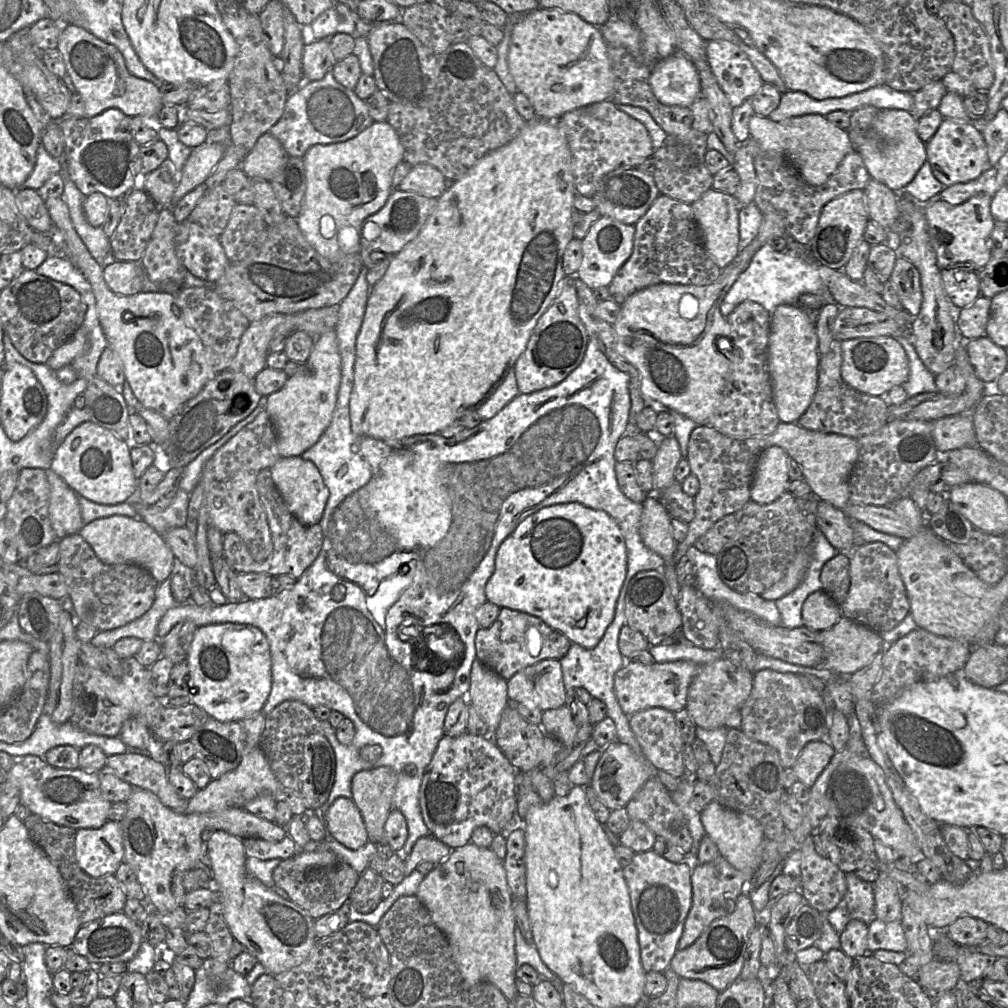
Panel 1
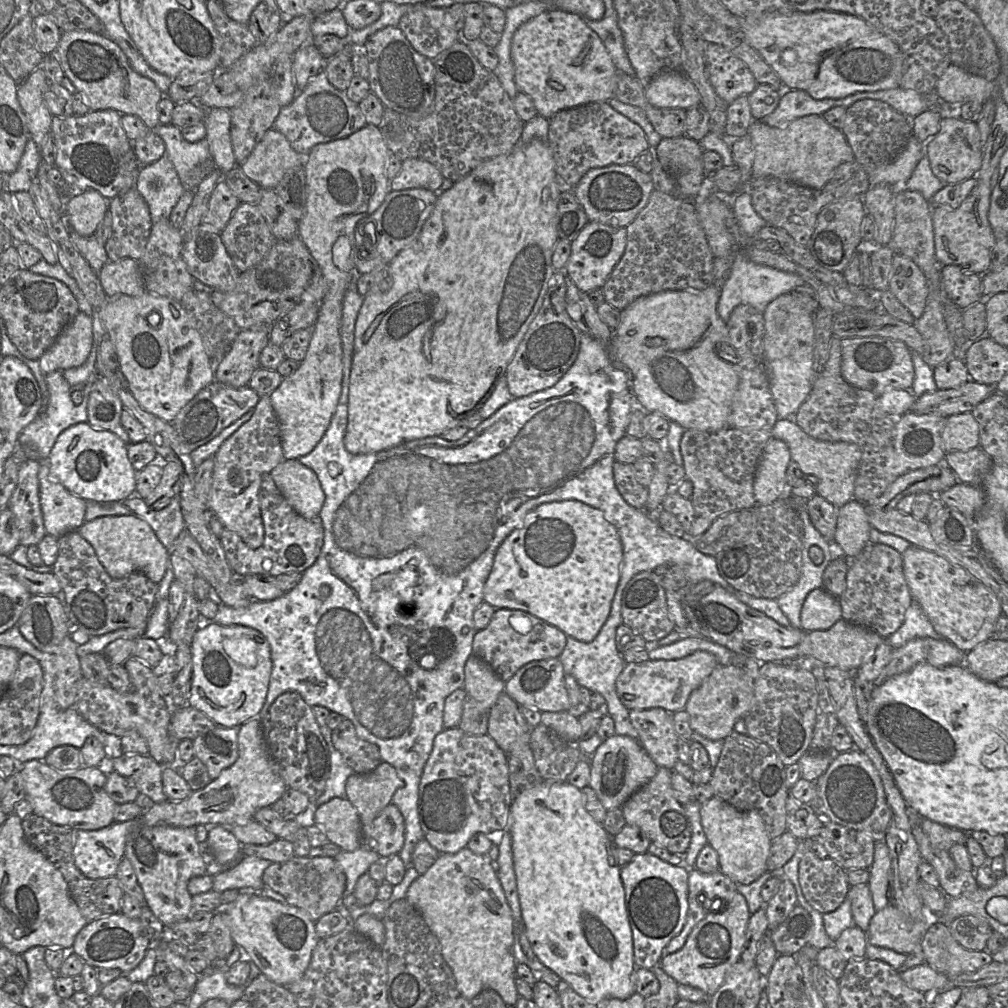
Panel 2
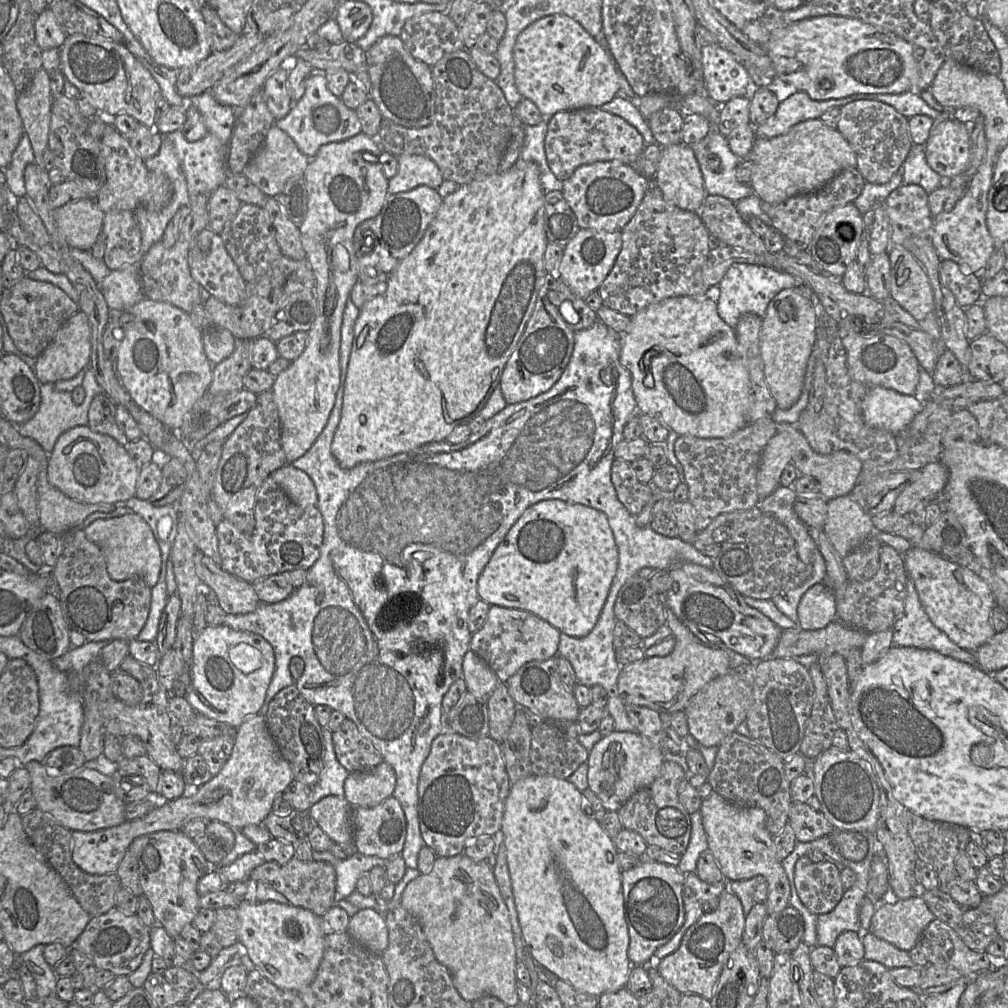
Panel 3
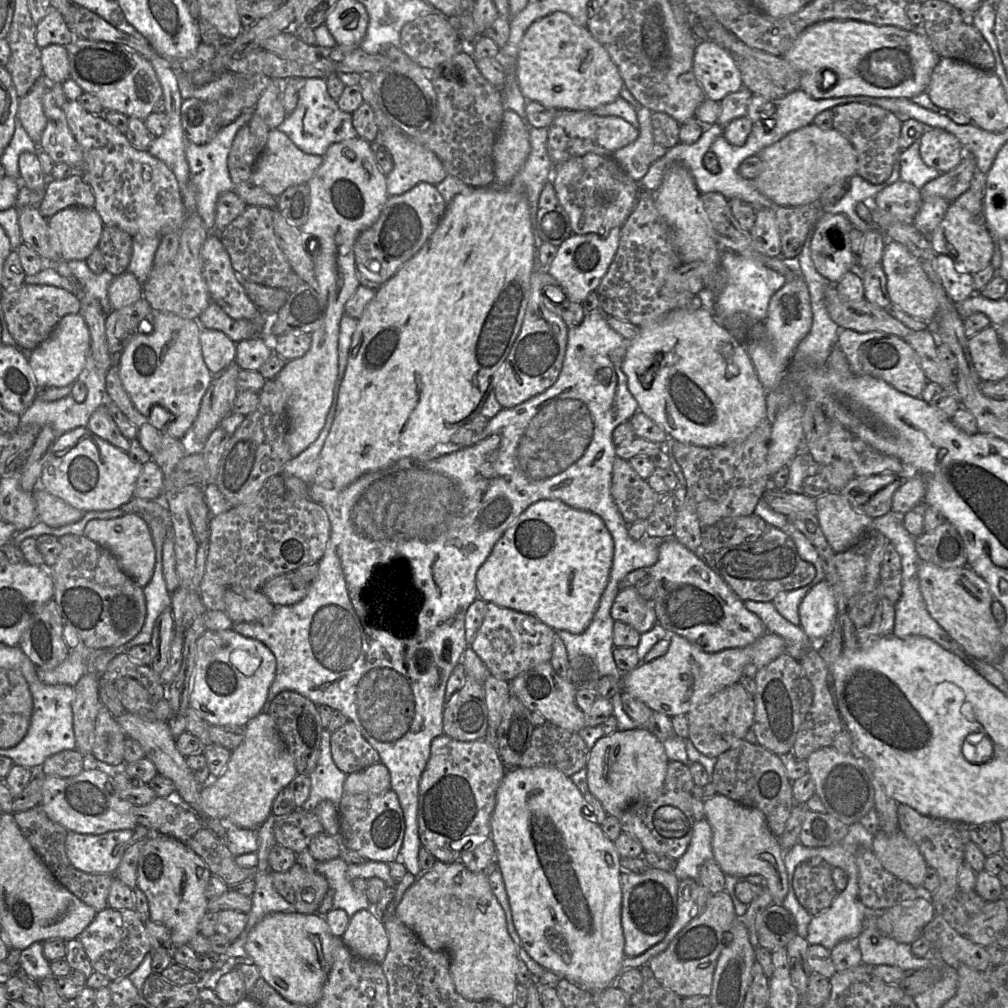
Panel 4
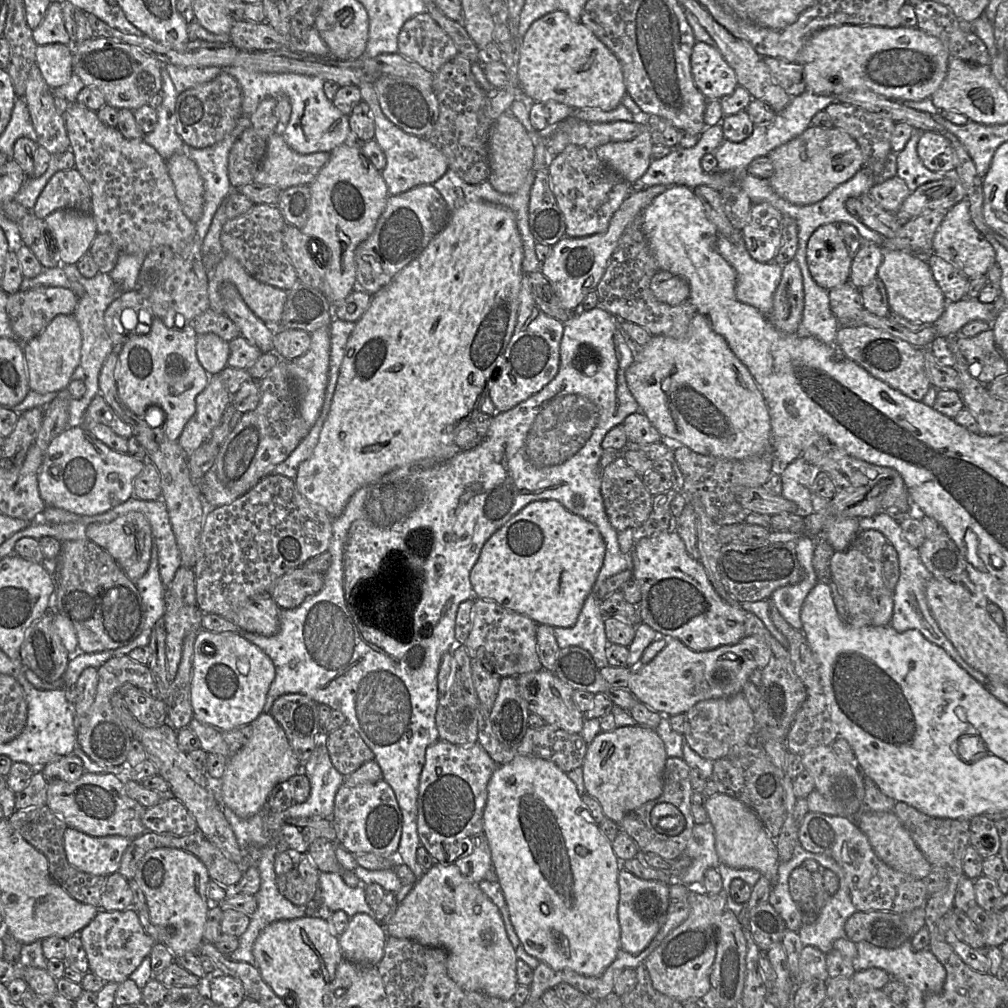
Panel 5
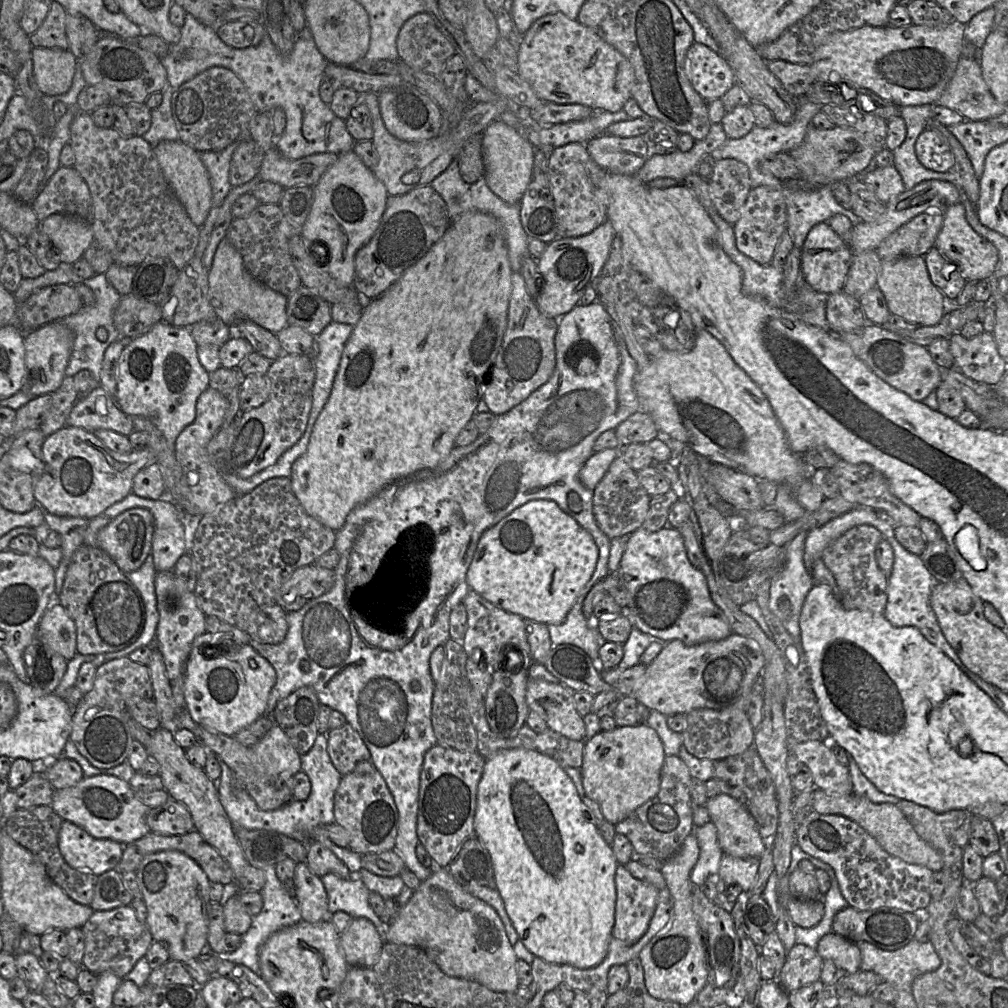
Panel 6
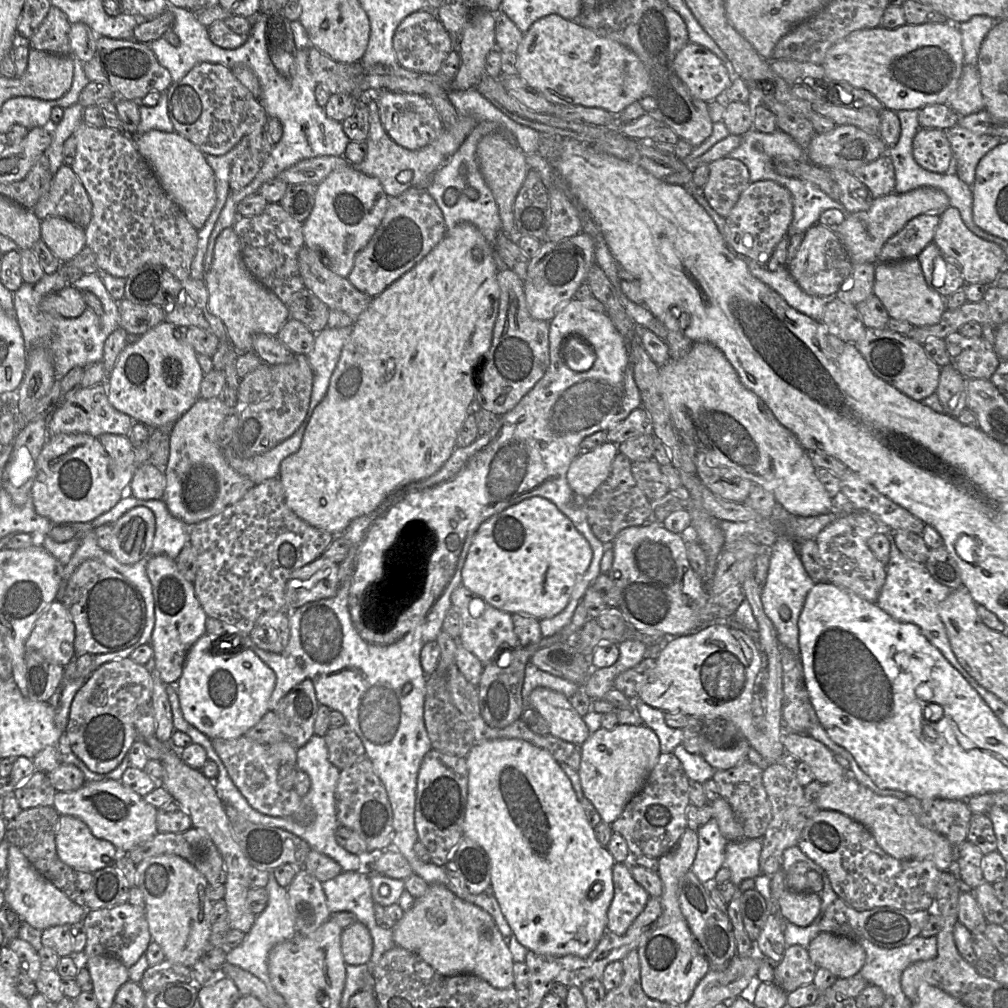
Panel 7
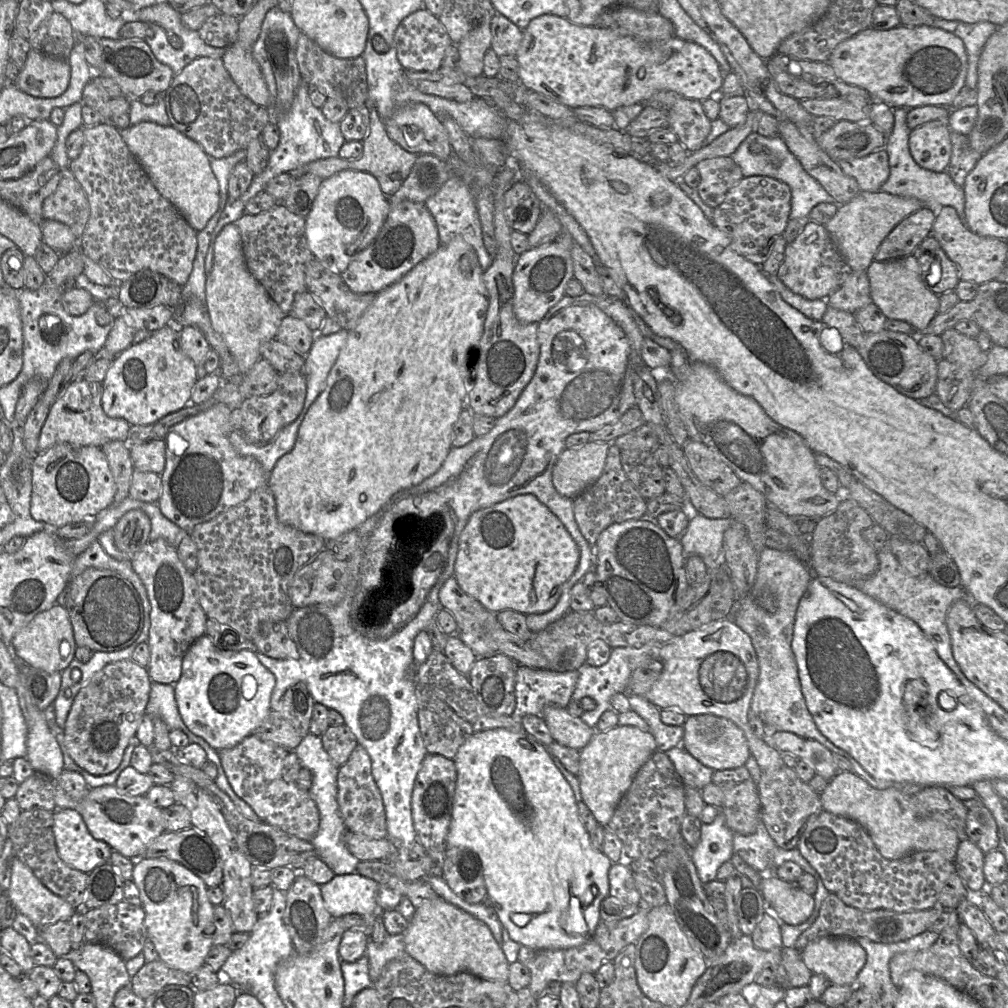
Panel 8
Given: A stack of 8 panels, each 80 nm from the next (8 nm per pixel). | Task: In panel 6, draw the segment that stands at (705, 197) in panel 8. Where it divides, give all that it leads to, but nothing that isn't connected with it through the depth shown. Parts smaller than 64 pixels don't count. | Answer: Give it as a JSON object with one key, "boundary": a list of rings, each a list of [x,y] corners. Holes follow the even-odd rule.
{"boundary":[[[736,159],[716,161],[708,178],[708,187],[718,214],[733,226],[740,219],[751,190],[748,167]]]}

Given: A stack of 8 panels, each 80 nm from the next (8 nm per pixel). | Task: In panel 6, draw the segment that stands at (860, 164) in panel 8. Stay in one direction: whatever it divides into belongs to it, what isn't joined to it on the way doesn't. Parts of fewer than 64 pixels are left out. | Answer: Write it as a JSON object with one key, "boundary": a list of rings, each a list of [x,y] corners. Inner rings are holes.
{"boundary":[[[894,165],[877,168],[861,177],[870,186],[877,199],[883,204],[904,192],[903,180]]]}

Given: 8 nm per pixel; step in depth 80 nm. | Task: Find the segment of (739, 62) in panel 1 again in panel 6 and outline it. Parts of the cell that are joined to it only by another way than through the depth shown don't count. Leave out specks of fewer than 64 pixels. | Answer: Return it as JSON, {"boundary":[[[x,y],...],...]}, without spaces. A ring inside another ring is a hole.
{"boundary":[[[694,42],[686,53],[686,70],[695,91],[706,101],[721,99],[736,83],[722,54]]]}

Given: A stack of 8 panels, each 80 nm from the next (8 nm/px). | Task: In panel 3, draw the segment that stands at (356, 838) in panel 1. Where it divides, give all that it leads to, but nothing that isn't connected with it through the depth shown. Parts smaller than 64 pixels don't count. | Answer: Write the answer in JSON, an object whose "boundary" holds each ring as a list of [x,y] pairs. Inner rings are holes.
{"boundary":[[[329,795],[310,807],[316,825],[339,845],[353,843],[352,806],[345,797]]]}

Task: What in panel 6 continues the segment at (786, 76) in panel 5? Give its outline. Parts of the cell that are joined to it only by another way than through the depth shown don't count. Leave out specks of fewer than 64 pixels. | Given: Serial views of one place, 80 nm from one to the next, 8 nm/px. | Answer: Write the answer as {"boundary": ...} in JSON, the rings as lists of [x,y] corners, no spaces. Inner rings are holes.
{"boundary":[[[784,60],[767,61],[767,65],[770,72],[795,98],[803,98],[809,87],[816,82],[810,65],[793,64]]]}

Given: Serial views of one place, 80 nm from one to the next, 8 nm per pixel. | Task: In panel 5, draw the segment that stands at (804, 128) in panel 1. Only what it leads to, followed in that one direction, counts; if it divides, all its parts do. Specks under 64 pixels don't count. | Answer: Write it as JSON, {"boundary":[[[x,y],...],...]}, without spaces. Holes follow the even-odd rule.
{"boundary":[[[810,125],[801,135],[772,150],[767,157],[774,171],[768,179],[772,189],[795,205],[814,204],[851,179],[864,165],[858,143],[845,131]]]}

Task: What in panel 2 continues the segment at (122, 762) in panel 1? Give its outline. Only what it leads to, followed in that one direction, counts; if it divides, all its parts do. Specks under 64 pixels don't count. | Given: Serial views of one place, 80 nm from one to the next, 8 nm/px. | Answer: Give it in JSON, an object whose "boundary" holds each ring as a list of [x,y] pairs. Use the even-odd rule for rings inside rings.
{"boundary":[[[122,754],[107,760],[106,767],[127,778],[150,803],[168,801],[163,791],[163,766],[149,754]]]}

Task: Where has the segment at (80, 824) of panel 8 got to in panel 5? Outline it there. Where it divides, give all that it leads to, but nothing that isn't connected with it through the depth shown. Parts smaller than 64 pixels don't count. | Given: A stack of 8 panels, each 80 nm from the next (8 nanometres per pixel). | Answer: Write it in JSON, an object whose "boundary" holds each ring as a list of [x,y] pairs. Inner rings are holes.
{"boundary":[[[67,827],[64,849],[68,862],[78,870],[108,876],[119,870],[123,853],[132,840],[120,835],[95,837]]]}

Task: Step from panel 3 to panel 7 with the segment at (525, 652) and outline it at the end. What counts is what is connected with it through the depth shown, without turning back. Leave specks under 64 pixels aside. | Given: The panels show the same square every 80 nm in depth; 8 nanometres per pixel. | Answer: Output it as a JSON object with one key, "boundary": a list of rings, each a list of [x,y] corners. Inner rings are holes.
{"boundary":[[[462,585],[452,592],[450,600],[451,609],[455,609],[461,619],[461,631],[457,641],[475,655],[481,663],[487,664],[493,661],[498,653],[506,648],[521,645],[514,632],[512,614],[492,607],[483,598]]]}

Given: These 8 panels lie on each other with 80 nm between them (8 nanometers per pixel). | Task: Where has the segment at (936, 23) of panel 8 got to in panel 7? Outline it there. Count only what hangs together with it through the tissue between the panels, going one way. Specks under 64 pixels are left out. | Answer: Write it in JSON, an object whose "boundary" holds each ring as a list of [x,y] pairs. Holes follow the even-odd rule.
{"boundary":[[[976,15],[967,22],[957,24],[962,36],[965,64],[977,67],[981,45],[996,22],[989,16]]]}

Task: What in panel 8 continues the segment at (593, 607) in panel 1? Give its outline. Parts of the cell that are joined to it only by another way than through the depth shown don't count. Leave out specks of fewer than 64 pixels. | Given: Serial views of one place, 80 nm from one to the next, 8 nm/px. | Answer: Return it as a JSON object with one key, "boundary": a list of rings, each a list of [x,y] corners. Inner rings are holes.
{"boundary":[[[523,494],[471,514],[459,537],[453,577],[466,594],[488,611],[498,613],[512,610],[524,615],[542,614],[555,607],[562,594],[562,587],[575,572],[579,559],[579,547],[559,518],[537,497]]]}

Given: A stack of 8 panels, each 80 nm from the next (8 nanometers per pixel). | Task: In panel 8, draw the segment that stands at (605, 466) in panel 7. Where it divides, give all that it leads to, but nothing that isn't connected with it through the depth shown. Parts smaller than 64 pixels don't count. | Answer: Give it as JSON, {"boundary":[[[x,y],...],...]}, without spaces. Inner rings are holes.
{"boundary":[[[589,442],[577,449],[565,449],[552,471],[552,482],[557,492],[573,500],[594,484],[603,472],[609,444],[614,443]]]}

